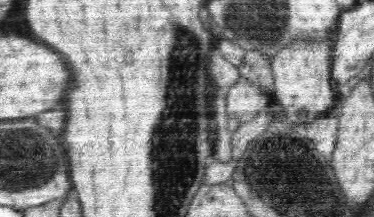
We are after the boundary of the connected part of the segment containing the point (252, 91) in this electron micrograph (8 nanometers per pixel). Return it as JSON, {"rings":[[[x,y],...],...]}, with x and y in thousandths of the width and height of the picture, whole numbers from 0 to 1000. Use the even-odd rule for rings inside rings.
{"rings":[[[642,359],[607,415],[604,516],[610,544],[636,544],[647,576],[676,553],[693,512],[730,465],[727,433],[682,406],[663,369]]]}

